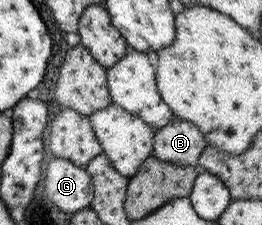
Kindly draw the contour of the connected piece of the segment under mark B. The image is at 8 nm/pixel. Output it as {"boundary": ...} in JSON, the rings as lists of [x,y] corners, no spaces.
{"boundary":[[[173,118],[165,126],[154,130],[152,156],[157,161],[163,161],[169,165],[193,166],[197,169],[197,161],[207,145],[207,141],[196,125],[191,122]]]}

